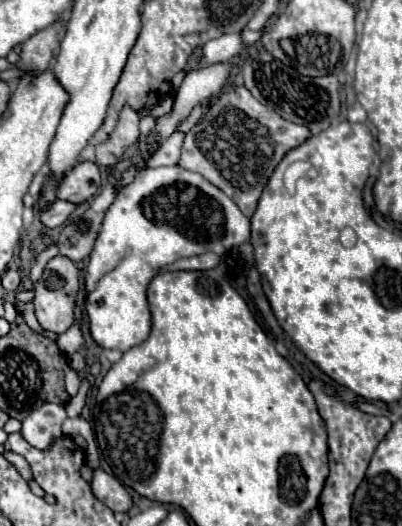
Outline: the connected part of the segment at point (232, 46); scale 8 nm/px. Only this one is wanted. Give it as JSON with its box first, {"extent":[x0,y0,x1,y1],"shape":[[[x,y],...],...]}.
{"extent":[184,35,244,73],"shape":[[[222,35],[218,39],[208,41],[202,47],[202,59],[196,59],[194,55],[190,55],[184,73],[190,73],[194,69],[202,69],[206,65],[212,63],[220,63],[220,61],[230,61],[234,55],[238,55],[242,51],[244,43],[242,43],[242,35]]]}

